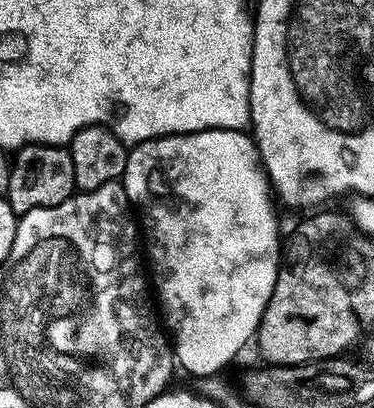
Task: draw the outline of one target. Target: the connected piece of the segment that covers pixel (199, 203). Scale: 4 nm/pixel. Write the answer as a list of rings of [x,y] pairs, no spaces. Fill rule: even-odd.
[[[207,129],[197,133],[172,133],[168,137],[154,137],[128,149],[122,184],[129,202],[135,206],[142,218],[142,237],[146,242],[146,257],[150,262],[150,281],[158,294],[158,305],[162,310],[163,320],[170,330],[170,344],[174,350],[175,364],[179,368],[181,365],[186,372],[193,373],[196,379],[215,378],[219,374],[216,372],[226,368],[239,355],[240,348],[247,341],[249,344],[255,338],[256,329],[266,311],[266,303],[270,303],[270,295],[274,291],[280,274],[282,260],[280,221],[276,218],[275,207],[272,206],[274,190],[268,180],[268,173],[260,161],[256,142],[247,132],[238,129]]]

